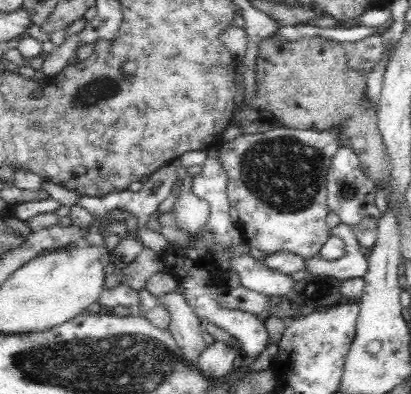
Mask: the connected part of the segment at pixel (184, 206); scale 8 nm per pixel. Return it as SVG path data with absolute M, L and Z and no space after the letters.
M187 173L182 174L184 186L178 197L174 208L171 210L172 217L176 219L176 226L195 235L208 220L211 213L209 203L194 197L190 193L192 188L193 176Z

